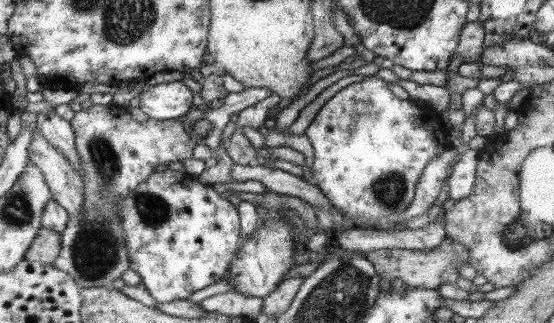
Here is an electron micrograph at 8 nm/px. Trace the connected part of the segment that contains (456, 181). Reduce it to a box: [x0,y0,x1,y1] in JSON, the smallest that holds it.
[447,150,478,202]

